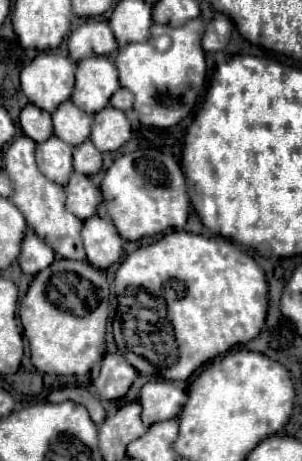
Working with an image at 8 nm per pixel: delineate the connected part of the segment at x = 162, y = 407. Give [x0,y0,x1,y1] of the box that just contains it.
[139,381,187,427]

